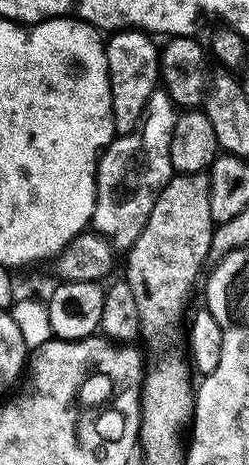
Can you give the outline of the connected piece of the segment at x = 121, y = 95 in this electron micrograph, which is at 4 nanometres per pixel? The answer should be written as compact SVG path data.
M126 29L108 36L105 43L107 57L107 73L111 85L111 109L113 110L113 129L117 135L130 135L140 128L147 109L147 101L151 101L151 93L159 87L159 47L146 32Z

